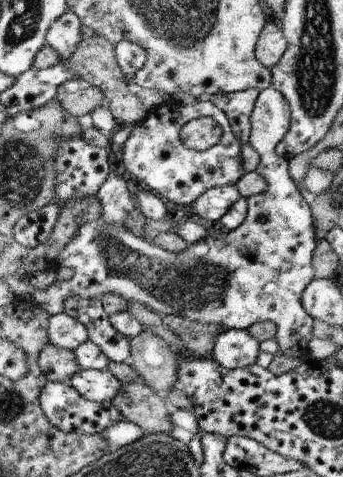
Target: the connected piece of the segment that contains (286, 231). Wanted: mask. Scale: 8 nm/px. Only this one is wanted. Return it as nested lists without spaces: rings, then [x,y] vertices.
[[[270,86],[267,89],[262,89],[257,97],[255,104],[253,104],[253,109],[251,112],[251,133],[250,133],[250,145],[252,145],[256,152],[258,152],[260,157],[260,162],[258,163],[258,168],[256,172],[266,180],[266,190],[264,194],[257,194],[254,196],[249,196],[248,209],[246,218],[244,222],[234,228],[234,230],[223,230],[219,226],[214,226],[208,230],[208,236],[206,240],[200,240],[200,242],[194,242],[194,244],[189,244],[186,246],[186,250],[182,252],[170,252],[164,250],[164,248],[152,244],[143,237],[136,236],[123,224],[108,224],[104,218],[100,217],[94,222],[86,222],[78,228],[76,236],[72,238],[72,242],[68,242],[68,246],[58,254],[57,267],[68,267],[74,270],[74,275],[67,281],[56,280],[48,288],[44,288],[44,291],[32,290],[31,298],[32,302],[36,306],[39,306],[42,310],[47,310],[48,314],[55,315],[61,313],[64,310],[65,300],[72,298],[72,296],[78,296],[80,298],[86,298],[86,300],[101,300],[105,293],[113,293],[121,295],[128,303],[134,304],[136,302],[150,308],[150,310],[156,312],[157,314],[163,315],[178,315],[184,316],[184,318],[189,318],[193,321],[198,321],[204,324],[218,324],[218,326],[223,326],[224,330],[244,330],[255,323],[260,323],[264,321],[272,321],[276,325],[276,342],[278,342],[278,352],[276,355],[285,355],[293,358],[302,358],[307,356],[308,345],[312,340],[312,326],[314,324],[314,319],[304,310],[303,307],[303,294],[306,292],[306,288],[311,284],[312,281],[316,279],[314,267],[312,266],[313,250],[316,248],[318,238],[314,234],[314,215],[311,212],[311,206],[308,206],[307,200],[303,197],[302,192],[299,190],[299,186],[296,186],[295,179],[292,178],[290,171],[290,160],[281,156],[276,150],[276,146],[280,141],[283,140],[284,136],[288,132],[291,126],[291,106],[290,103],[284,98],[280,90]]]

